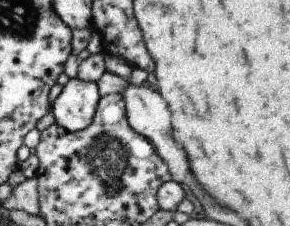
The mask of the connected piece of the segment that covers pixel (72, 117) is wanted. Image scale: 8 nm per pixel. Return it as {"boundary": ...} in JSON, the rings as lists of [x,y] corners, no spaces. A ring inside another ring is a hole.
{"boundary":[[[69,78],[52,102],[50,112],[60,128],[78,132],[90,124],[100,98],[95,82]]]}

